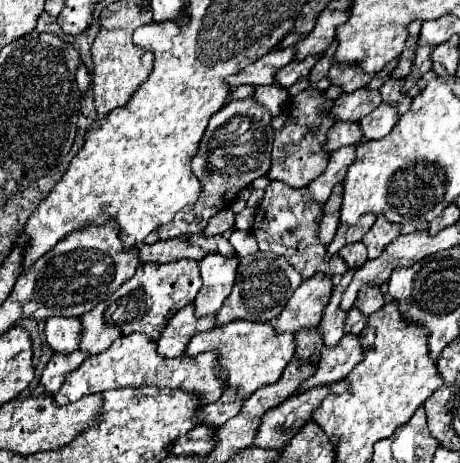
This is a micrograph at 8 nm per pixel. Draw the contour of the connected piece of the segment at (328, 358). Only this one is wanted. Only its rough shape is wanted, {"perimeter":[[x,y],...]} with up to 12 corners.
{"perimeter":[[357,335],[323,347],[297,393],[341,381],[361,361]]}

